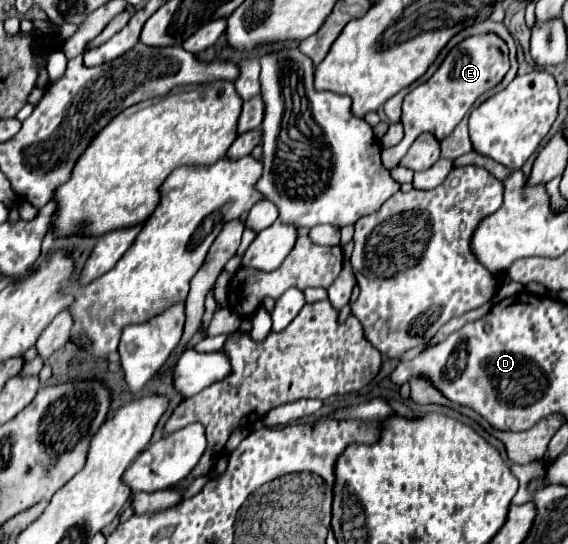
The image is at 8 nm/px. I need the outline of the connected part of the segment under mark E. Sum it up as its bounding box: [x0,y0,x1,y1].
[381,34,509,168]

